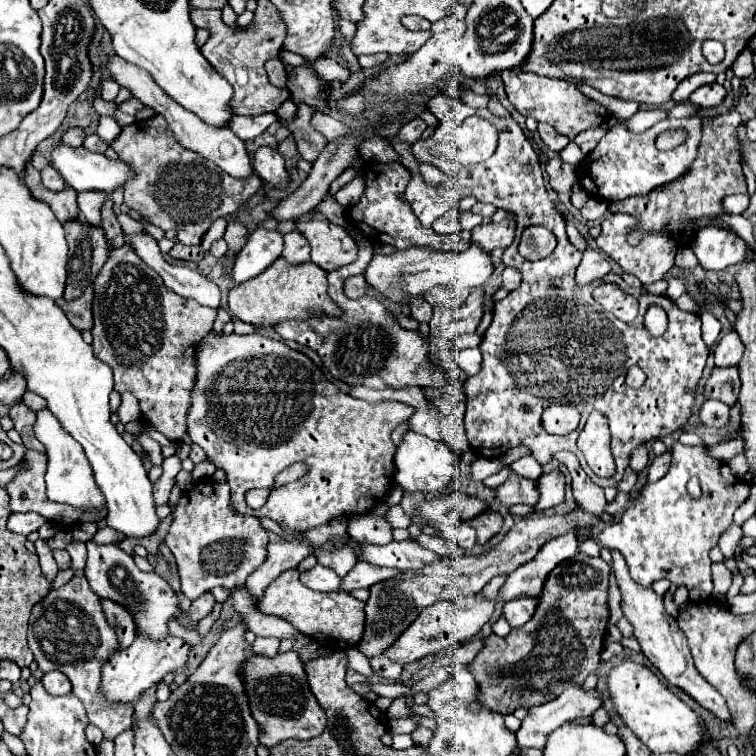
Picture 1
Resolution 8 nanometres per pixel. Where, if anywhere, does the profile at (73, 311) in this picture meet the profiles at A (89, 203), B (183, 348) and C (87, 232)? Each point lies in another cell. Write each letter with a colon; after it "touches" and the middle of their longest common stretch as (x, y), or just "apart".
A: apart
B: touches (91, 307)
C: touches (77, 296)

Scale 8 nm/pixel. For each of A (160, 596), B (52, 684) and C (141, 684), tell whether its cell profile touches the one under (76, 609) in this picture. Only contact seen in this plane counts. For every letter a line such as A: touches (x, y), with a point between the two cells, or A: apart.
A: touches (91, 588)
B: touches (64, 674)
C: touches (101, 683)

